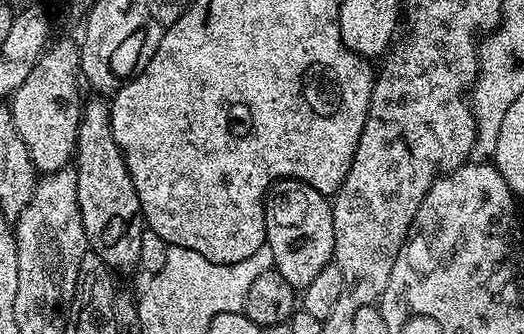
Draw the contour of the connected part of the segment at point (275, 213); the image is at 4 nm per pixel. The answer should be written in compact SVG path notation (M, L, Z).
M291 179L277 181L269 189L264 203L264 236L272 252L272 264L282 275L282 279L286 279L286 283L290 283L293 289L304 290L312 282L314 275L318 275L318 271L322 271L322 267L326 267L333 260L332 252L336 240L329 198L323 193L314 191L314 187L310 187L304 181Z

